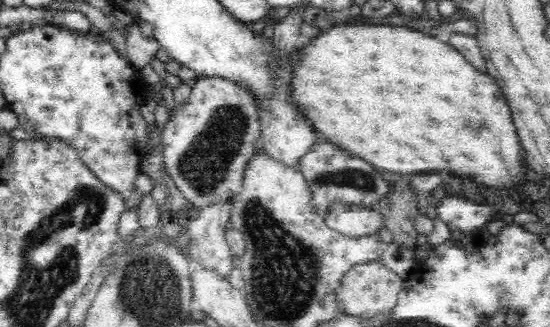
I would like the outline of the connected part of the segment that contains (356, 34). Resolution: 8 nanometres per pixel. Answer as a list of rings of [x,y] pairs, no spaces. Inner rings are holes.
[[[338,19],[334,26],[330,26],[326,32],[318,34],[316,38],[308,39],[307,44],[299,44],[295,50],[293,51],[293,55],[291,56],[292,66],[290,66],[288,72],[288,82],[289,84],[286,86],[286,102],[288,102],[289,106],[296,111],[296,115],[300,115],[300,119],[304,119],[304,122],[308,124],[308,127],[314,131],[317,137],[325,138],[325,140],[330,141],[332,144],[336,145],[339,149],[344,151],[348,151],[349,155],[357,156],[362,160],[366,161],[368,164],[373,165],[374,167],[380,167],[384,170],[388,170],[388,172],[397,172],[400,175],[409,176],[410,174],[415,173],[426,173],[430,172],[430,170],[454,170],[456,174],[466,174],[466,176],[472,176],[476,182],[484,182],[484,184],[488,184],[488,186],[502,186],[502,184],[512,184],[512,182],[518,182],[520,178],[522,178],[522,167],[520,167],[521,160],[521,147],[519,146],[519,140],[516,136],[516,131],[514,130],[514,125],[512,124],[512,119],[510,118],[510,111],[508,110],[508,105],[504,103],[504,97],[500,94],[500,89],[496,86],[494,79],[490,77],[488,74],[482,74],[478,72],[466,59],[464,59],[464,55],[462,55],[457,49],[452,47],[450,43],[440,42],[439,39],[433,35],[433,33],[427,30],[415,30],[414,28],[407,27],[402,24],[402,22],[375,22],[375,21],[365,21],[364,19],[354,21],[353,23],[342,23],[342,19]]]

